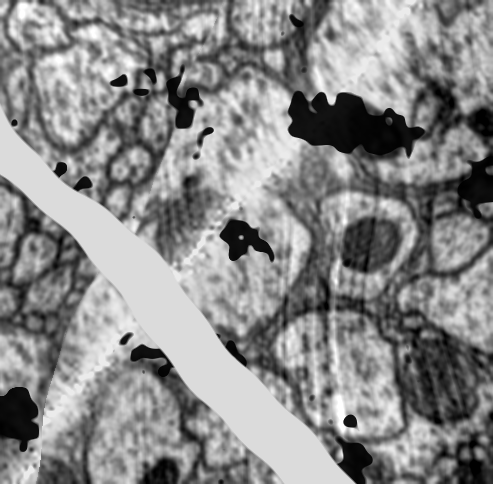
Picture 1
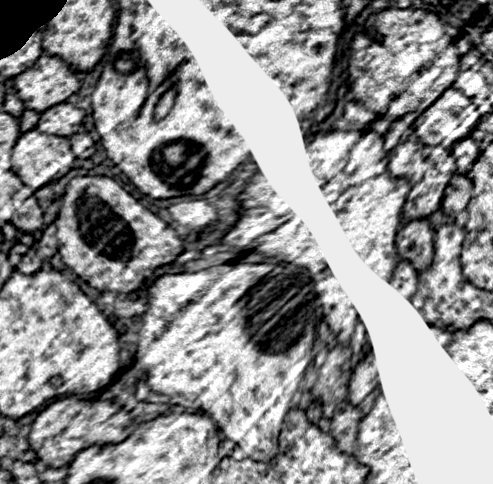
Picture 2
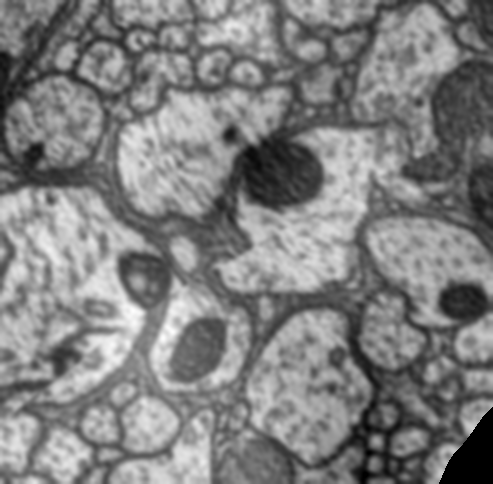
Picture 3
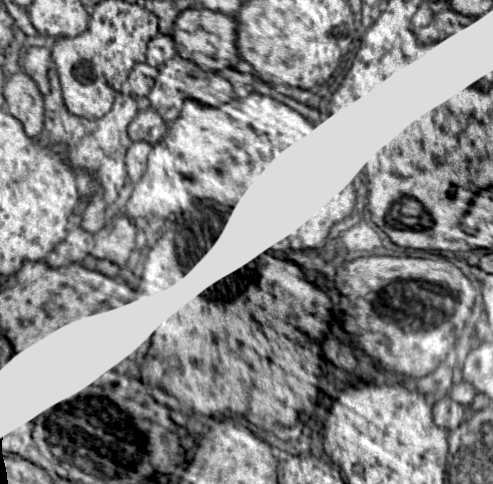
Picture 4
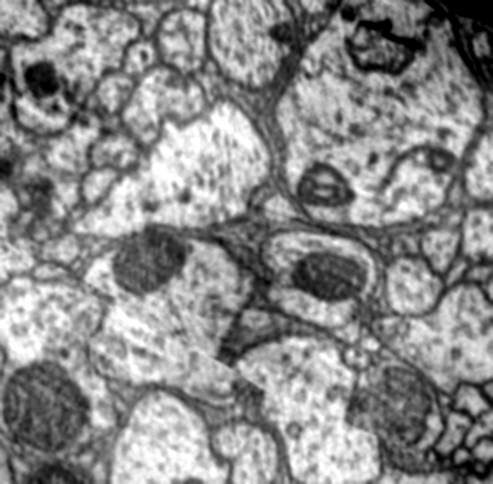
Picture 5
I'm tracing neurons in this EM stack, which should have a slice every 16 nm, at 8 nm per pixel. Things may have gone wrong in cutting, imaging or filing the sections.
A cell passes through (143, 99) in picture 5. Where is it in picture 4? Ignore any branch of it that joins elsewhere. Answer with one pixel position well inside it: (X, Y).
(180, 80)

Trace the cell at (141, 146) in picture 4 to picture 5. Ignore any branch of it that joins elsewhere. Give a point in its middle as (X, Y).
(94, 189)

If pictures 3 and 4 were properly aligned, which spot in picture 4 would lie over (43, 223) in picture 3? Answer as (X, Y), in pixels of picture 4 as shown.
(385, 65)

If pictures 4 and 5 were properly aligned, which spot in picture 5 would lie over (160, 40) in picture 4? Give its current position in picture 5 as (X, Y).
(141, 43)

